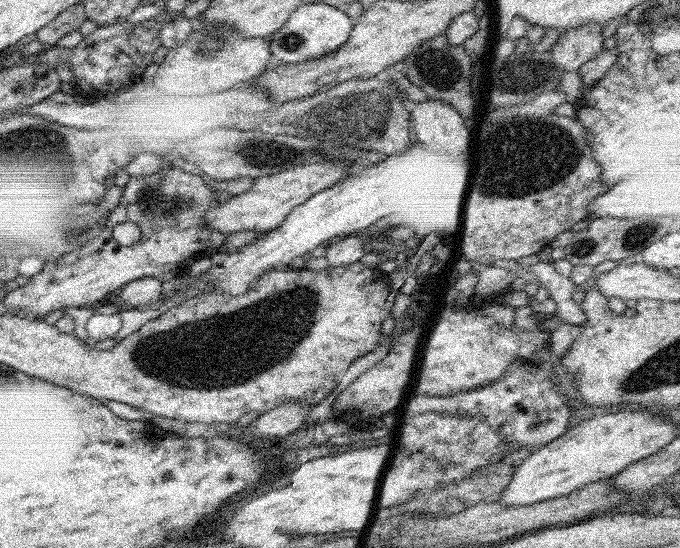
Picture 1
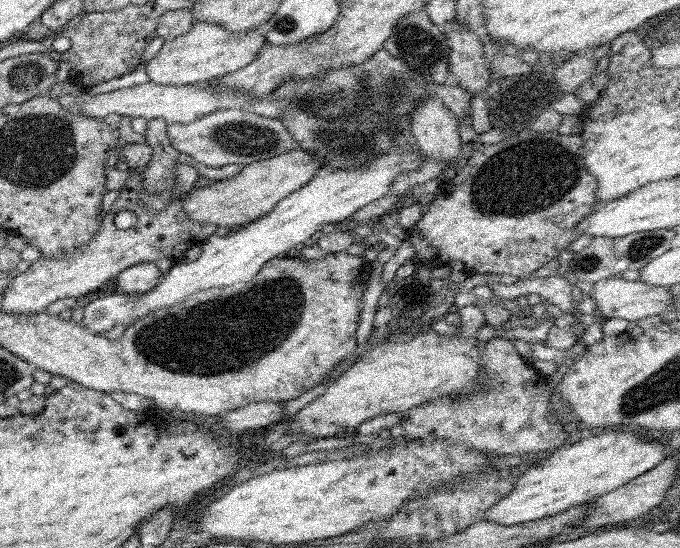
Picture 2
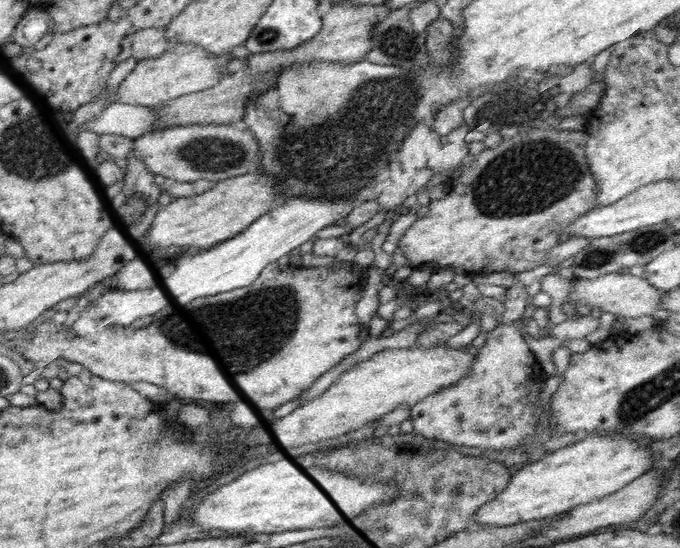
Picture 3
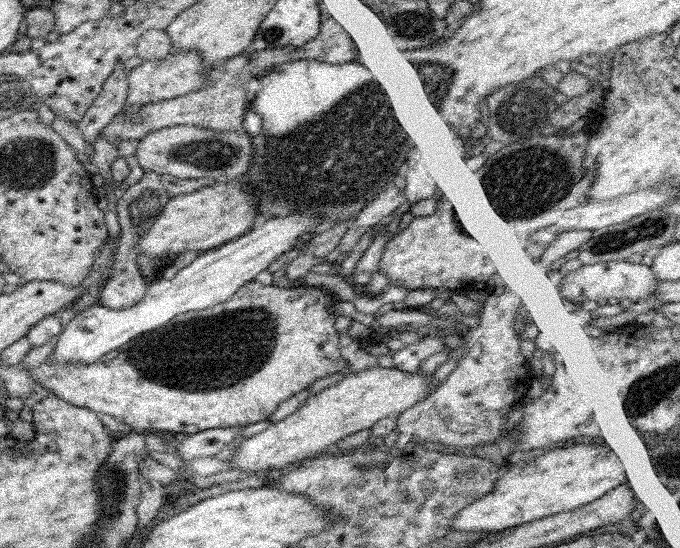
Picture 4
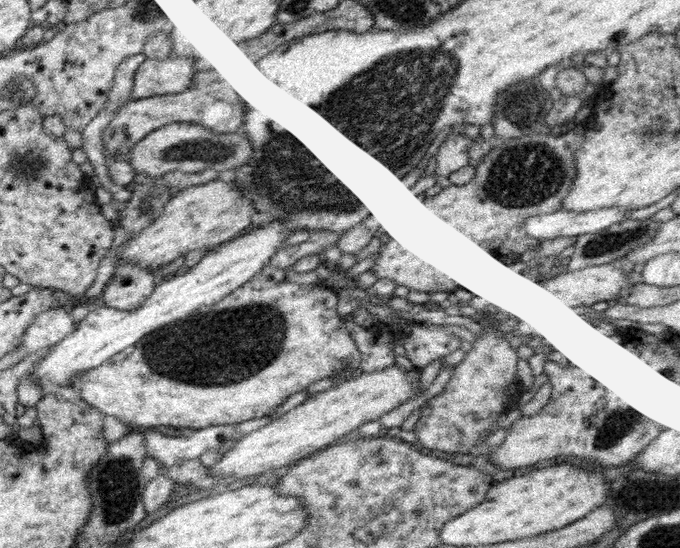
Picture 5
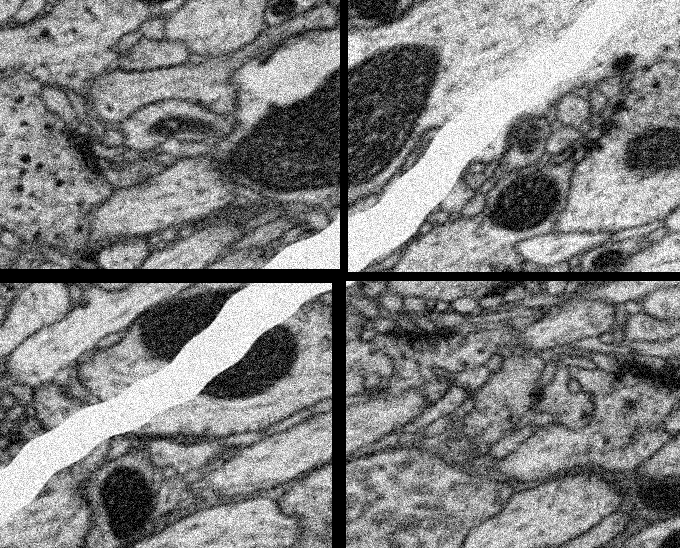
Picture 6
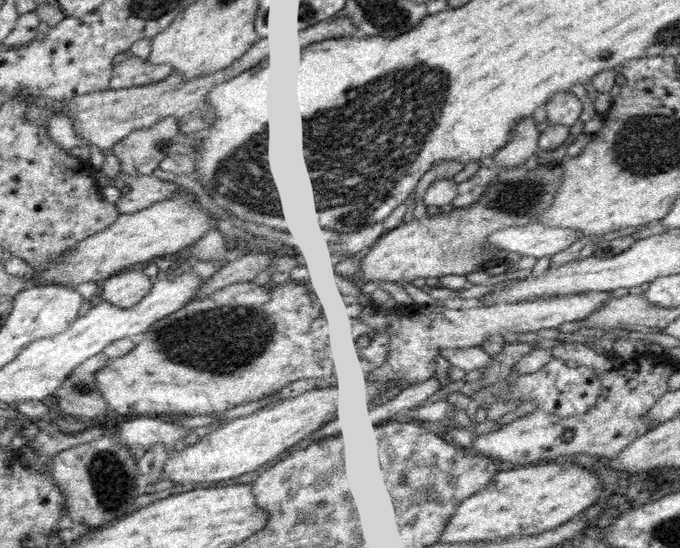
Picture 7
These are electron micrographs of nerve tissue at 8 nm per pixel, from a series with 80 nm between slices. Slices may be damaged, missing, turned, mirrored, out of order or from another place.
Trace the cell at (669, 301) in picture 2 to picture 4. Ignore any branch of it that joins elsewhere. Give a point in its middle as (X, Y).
(620, 280)

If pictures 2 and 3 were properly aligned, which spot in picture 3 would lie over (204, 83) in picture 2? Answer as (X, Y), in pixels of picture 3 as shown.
(181, 99)

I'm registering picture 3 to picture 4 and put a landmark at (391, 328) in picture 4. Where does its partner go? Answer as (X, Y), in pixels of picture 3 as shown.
(409, 312)

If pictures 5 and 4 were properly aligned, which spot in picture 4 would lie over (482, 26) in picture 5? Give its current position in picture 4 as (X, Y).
(480, 37)

